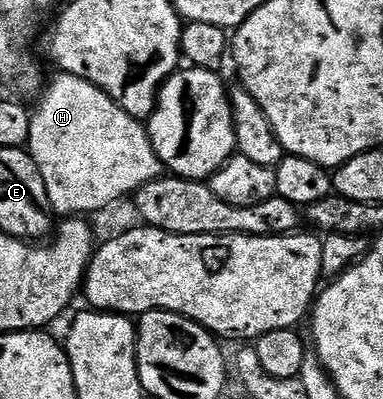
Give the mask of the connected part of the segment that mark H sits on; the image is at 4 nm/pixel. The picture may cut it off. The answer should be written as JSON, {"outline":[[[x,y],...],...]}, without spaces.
{"outline":[[[61,72],[49,84],[41,96],[37,109],[29,117],[31,130],[27,151],[43,174],[43,186],[47,186],[49,207],[61,218],[81,218],[85,212],[101,212],[108,204],[121,200],[125,195],[136,193],[147,182],[160,180],[163,165],[149,141],[149,129],[142,121],[131,118],[99,86],[83,78]]]}

